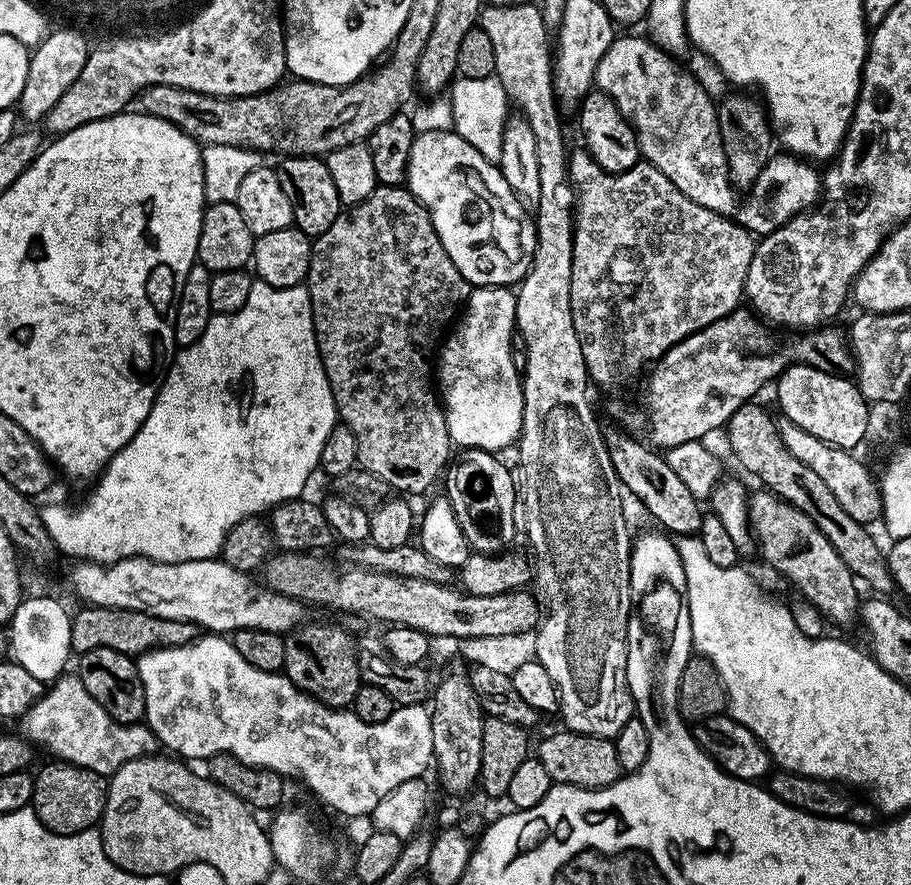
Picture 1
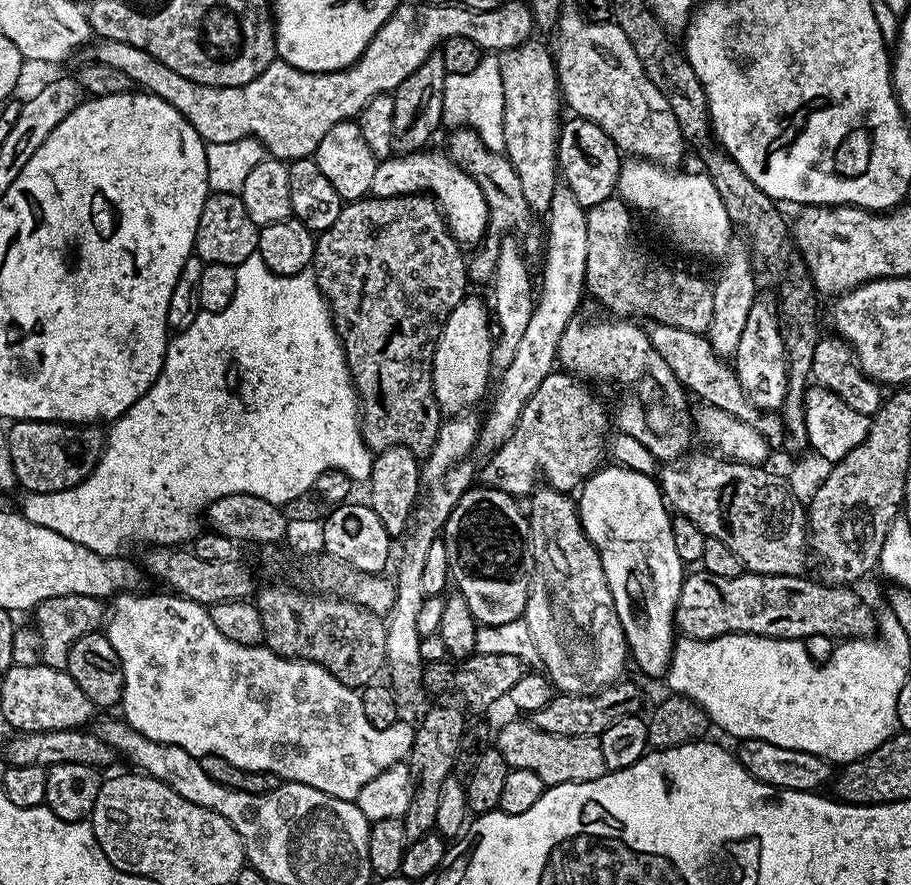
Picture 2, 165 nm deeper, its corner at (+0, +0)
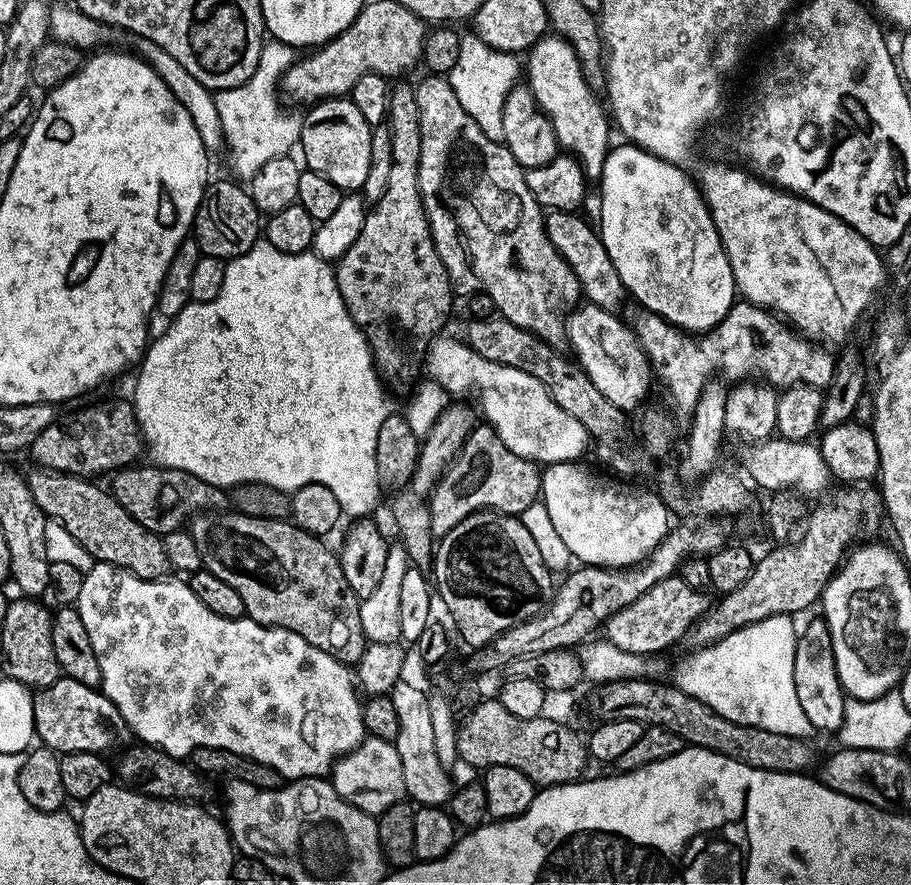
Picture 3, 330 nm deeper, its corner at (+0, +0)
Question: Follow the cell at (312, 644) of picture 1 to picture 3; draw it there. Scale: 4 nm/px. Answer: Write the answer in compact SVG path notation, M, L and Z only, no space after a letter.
M235 510L197 515L191 521L190 535L206 571L218 574L222 582L238 590L247 619L265 624L268 628L290 630L298 634L298 638L306 638L310 646L330 654L342 664L359 664L366 647L360 617L361 597L350 590L350 582L346 582L346 574L342 574L339 555L333 549L331 552L321 537L311 536L287 519L263 520L260 517L244 516Z

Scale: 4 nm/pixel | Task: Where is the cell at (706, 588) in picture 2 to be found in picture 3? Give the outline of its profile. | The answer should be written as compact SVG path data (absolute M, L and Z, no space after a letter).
M674 575L650 586L638 602L630 602L626 610L618 610L611 616L606 625L606 638L618 650L626 650L630 654L638 654L645 658L651 657L651 652L664 652L683 641L696 621L704 617L710 607L709 597L705 593L686 586L681 576Z

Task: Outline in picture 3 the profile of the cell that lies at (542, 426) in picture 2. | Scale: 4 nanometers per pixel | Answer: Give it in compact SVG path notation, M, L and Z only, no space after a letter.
M481 423L465 438L460 453L430 493L433 525L441 533L449 532L466 517L485 510L520 516L535 500L537 503L542 492L541 475L541 469L533 461L518 458L518 454L506 450L496 431L488 423Z

